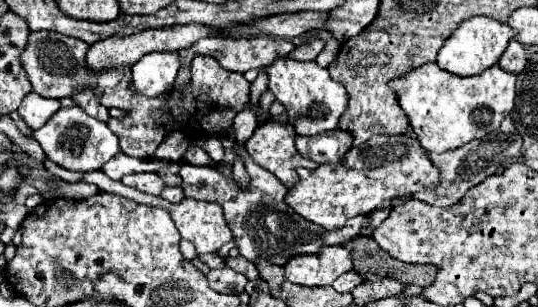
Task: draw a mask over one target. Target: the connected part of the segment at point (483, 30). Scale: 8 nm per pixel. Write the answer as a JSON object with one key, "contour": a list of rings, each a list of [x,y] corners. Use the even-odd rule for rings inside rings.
{"contour":[[[475,16],[459,24],[453,36],[449,36],[443,44],[443,48],[437,54],[437,64],[453,72],[457,76],[475,76],[481,74],[483,70],[491,68],[493,64],[499,62],[501,54],[505,52],[505,46],[517,36],[517,30],[513,30],[509,24],[501,24],[489,16]]]}

